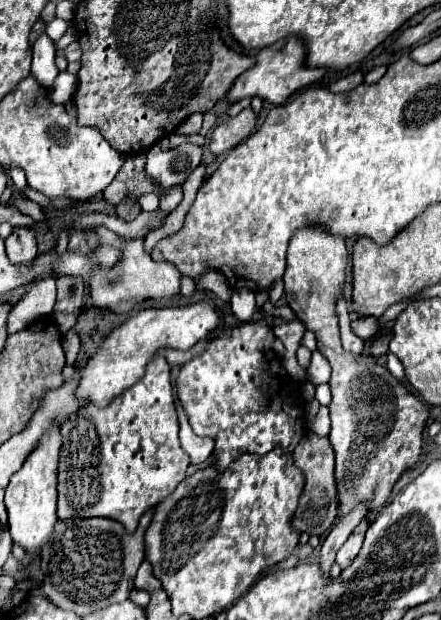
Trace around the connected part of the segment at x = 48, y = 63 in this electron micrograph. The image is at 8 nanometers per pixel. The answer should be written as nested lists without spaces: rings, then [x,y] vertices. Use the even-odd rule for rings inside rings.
[[[42,32],[32,50],[32,74],[44,88],[50,88],[54,78],[58,76],[54,54],[56,54],[56,48],[52,40],[46,36],[46,32]]]

